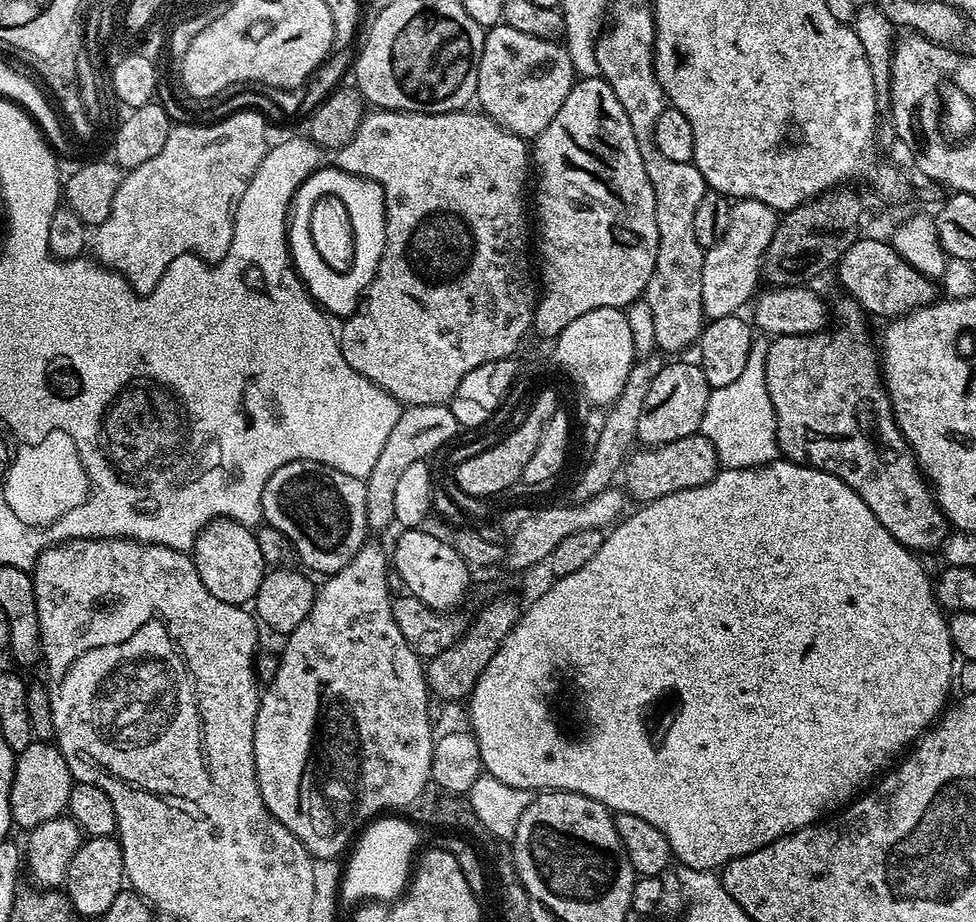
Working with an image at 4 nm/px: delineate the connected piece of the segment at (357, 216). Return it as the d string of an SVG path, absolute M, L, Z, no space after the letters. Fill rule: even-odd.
M335 166L317 168L310 178L306 178L306 182L302 182L292 201L288 246L292 253L293 268L321 309L333 317L351 316L361 303L369 284L372 283L374 274L378 270L378 262L382 258L382 250L386 246L386 202L382 186L378 186L378 182L366 176L355 176ZM331 199L338 207L344 208L344 212L340 208L334 209L333 218L340 220L344 216L349 230L352 231L352 236L348 232L338 233L336 241L328 248L332 256L348 256L352 252L352 265L345 272L331 268L327 258L320 253L320 248L316 245L316 235L320 232L316 211Z

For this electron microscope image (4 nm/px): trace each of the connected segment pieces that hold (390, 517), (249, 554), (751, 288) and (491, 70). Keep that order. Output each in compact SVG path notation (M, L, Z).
M413 404L401 411L398 423L390 430L390 438L386 438L386 446L382 446L382 454L378 454L374 470L370 470L366 481L366 522L373 533L384 532L396 524L394 490L402 470L407 470L413 462L432 458L443 444L451 445L457 439L456 432L460 431L460 424L448 404Z
M222 518L208 523L193 540L190 555L195 569L203 586L214 598L238 606L249 605L255 599L268 565L253 532L249 525Z
M756 199L735 201L731 210L730 226L714 247L704 253L702 268L702 304L707 319L735 315L746 301L753 299L763 273L763 263L779 215L772 207Z
M502 22L485 31L482 58L474 75L478 78L476 100L484 115L525 138L538 137L550 126L574 83L570 54L563 43L522 34Z

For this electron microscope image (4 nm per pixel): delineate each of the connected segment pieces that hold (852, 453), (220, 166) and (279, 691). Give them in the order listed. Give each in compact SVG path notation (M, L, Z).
M851 298L843 299L837 302L836 308L834 304L835 315L836 312L840 315L841 328L834 329L835 327L833 327L831 330L822 332L809 332L807 336L777 336L768 345L768 353L766 354L766 390L770 390L770 402L774 402L780 456L785 460L794 461L795 464L805 464L808 468L817 468L823 472L833 472L835 476L842 478L842 482L846 482L846 486L850 486L850 490L854 490L854 494L858 494L858 498L862 498L862 502L866 502L866 506L870 506L870 510L874 510L874 518L878 518L878 522L882 522L882 526L886 526L888 533L902 547L916 554L928 552L931 548L939 549L950 535L950 525L946 517L944 517L944 512L940 509L940 505L936 503L936 494L932 490L931 483L926 479L924 473L921 472L920 466L916 462L916 456L912 453L912 449L908 447L908 443L904 440L904 435L900 433L900 427L896 424L896 415L892 409L892 399L884 388L882 365L878 359L878 348L874 343L874 336L868 333L868 328L864 325L866 313L855 300Z
M239 112L215 124L177 123L156 157L123 173L106 222L94 228L95 259L113 272L122 273L130 287L145 296L158 286L170 262L182 254L192 252L209 262L223 258L230 250L238 202L248 195L250 178L254 178L258 162L269 150L268 131L268 121L256 112Z
M365 542L365 543L364 543L364 545L363 545L363 546L362 546L362 547L361 547L361 548L360 548L360 549L359 549L359 550L358 550L358 554L354 554L354 558L350 558L350 562L346 562L346 566L342 566L342 570L338 570L338 571L337 571L337 572L333 572L333 573L331 573L331 575L329 575L329 576L328 576L328 577L327 577L327 579L325 579L325 580L328 580L328 581L326 581L326 582L325 582L325 584L324 584L324 585L323 585L323 584L322 584L322 583L321 583L321 584L320 584L320 585L319 585L319 587L317 587L317 589L316 589L316 597L315 597L315 598L314 598L314 606L310 606L310 614L306 614L306 618L302 618L302 622L301 622L301 623L300 623L300 624L299 624L299 626L298 626L298 627L296 627L296 628L295 628L295 630L293 630L293 631L292 631L292 632L290 632L290 633L287 633L287 636L286 636L286 639L285 639L285 640L288 640L288 641L286 641L286 642L285 642L285 644L284 644L284 653L282 653L282 654L281 654L281 656L280 656L280 665L278 665L278 666L277 666L277 668L276 668L276 677L274 677L274 678L273 678L273 680L272 680L272 681L270 681L270 682L269 682L269 684L268 684L268 688L267 688L267 684L266 684L266 687L265 687L265 688L264 688L264 689L263 689L263 691L261 691L261 693L260 693L260 705L259 705L259 706L258 706L258 718L254 718L254 766L255 766L255 767L256 767L256 781L257 781L257 782L258 782L258 786L259 786L259 787L260 787L260 793L261 793L261 794L262 794L262 802L266 802L266 810L270 810L270 814L274 814L274 818L278 818L278 822L280 822L280 823L281 823L281 824L282 824L282 825L283 825L283 826L286 826L286 828L288 828L288 830L290 830L290 832L292 832L292 834L294 834L294 835L296 835L296 836L297 836L297 837L298 837L298 838L299 838L299 839L300 839L300 841L301 841L301 842L302 842L302 843L303 843L303 845L304 845L304 846L305 846L305 848L307 848L307 850L308 850L308 851L309 851L309 852L310 852L310 853L311 853L311 854L312 854L312 856L313 856L313 857L314 857L314 858L315 858L315 859L337 859L337 858L338 858L338 857L339 857L339 856L340 856L340 855L341 855L341 854L340 854L340 852L341 852L341 851L342 851L342 850L343 850L343 849L344 849L344 848L345 848L345 847L346 847L346 848L345 848L345 850L346 850L346 849L347 849L347 848L348 848L348 847L349 847L349 846L350 846L350 845L351 845L351 842L352 842L352 841L353 841L353 840L354 840L354 839L355 839L355 836L356 836L356 835L357 835L357 834L358 834L358 833L359 833L359 832L360 832L360 831L361 831L361 830L362 830L362 829L363 829L363 827L364 827L364 825L365 825L365 824L367 824L367 823L369 823L369 821L371 821L371 820L372 820L372 819L373 819L373 818L375 818L375 817L377 817L377 816L379 816L379 815L381 815L381 813L383 813L383 812L384 812L384 811L385 811L385 810L404 810L404 809L407 809L407 808L408 808L408 807L409 807L409 806L411 806L411 805L412 805L412 804L413 804L413 803L415 803L415 801L416 801L416 800L418 800L418 798L419 798L419 796L420 796L420 795L421 795L421 794L423 794L423 792L424 792L424 790L425 790L425 789L427 789L427 788L428 788L428 787L429 787L429 784L430 784L430 781L431 781L431 779L432 779L432 774L431 774L431 758L432 758L432 747L433 747L433 743L434 743L434 739L433 739L433 731L434 731L434 716L433 716L433 713L432 713L432 712L431 712L431 714L430 714L430 713L428 713L428 700L429 700L429 701L430 701L430 693L429 693L429 691L428 691L428 679L426 679L426 678L425 678L425 676L424 676L424 664L423 664L423 663L422 663L422 660L421 660L421 657L419 657L419 656L417 656L417 655L416 655L416 652L415 652L415 651L414 651L414 650L413 650L413 648L411 648L411 647L410 647L410 645L409 645L409 644L408 644L408 643L407 643L407 642L406 642L406 638L402 638L402 630L398 630L398 622L394 622L394 614L393 614L393 613L392 613L392 602L393 602L393 599L394 599L394 596L393 596L393 593L391 593L391 594L390 594L390 593L388 593L388 572L389 572L389 576L390 576L390 556L389 556L389 553L388 553L388 552L387 552L387 551L386 551L386 548L383 548L383 546L382 546L382 545L380 545L380 544L372 544L372 542Z

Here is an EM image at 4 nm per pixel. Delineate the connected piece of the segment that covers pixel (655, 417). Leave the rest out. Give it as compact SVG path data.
M665 363L664 368L658 370L658 378L650 382L650 391L646 393L642 414L638 414L637 441L649 448L657 448L663 444L678 442L678 438L697 435L702 414L706 414L709 391L706 374L702 374L699 363Z

